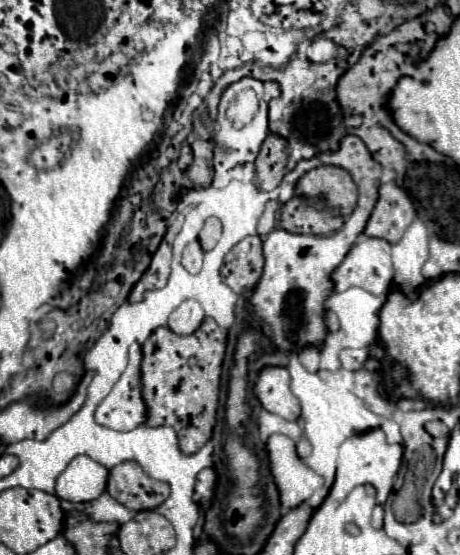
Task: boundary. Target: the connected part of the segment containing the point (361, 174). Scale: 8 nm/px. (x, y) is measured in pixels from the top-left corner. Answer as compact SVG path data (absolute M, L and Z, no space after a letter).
M344 135L340 139L338 151L324 151L320 155L314 155L312 159L302 159L290 173L284 175L280 183L280 203L286 203L290 197L294 197L294 187L300 179L300 175L308 173L312 167L318 165L340 165L346 171L350 171L352 179L356 179L358 185L358 205L348 219L344 219L344 225L328 235L302 235L302 233L290 233L280 227L264 235L264 273L254 289L254 295L250 297L250 305L254 307L254 315L270 327L272 331L272 345L282 351L300 351L306 345L320 345L326 339L326 327L324 327L324 295L330 295L332 291L332 271L342 263L350 247L354 245L356 237L364 231L366 221L376 205L378 199L378 187L380 187L380 175L382 165L376 163L366 149L366 145L356 135Z

